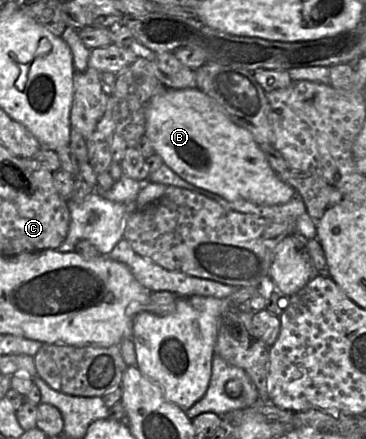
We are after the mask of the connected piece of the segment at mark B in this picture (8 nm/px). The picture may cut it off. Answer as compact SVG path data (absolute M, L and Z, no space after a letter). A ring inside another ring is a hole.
M166 88L154 95L146 106L145 135L173 172L186 182L214 193L227 201L243 199L257 205L280 205L290 201L296 190L282 182L273 171L252 134L236 125L224 109L198 88Z

